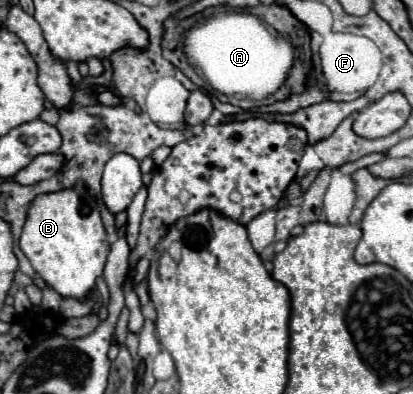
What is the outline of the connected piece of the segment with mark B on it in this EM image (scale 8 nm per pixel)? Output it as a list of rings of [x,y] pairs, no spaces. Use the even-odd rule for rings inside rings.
[[[82,184],[36,196],[22,228],[20,250],[34,266],[36,274],[60,296],[84,300],[94,288],[96,278],[102,276],[110,250],[94,196],[86,192]]]

